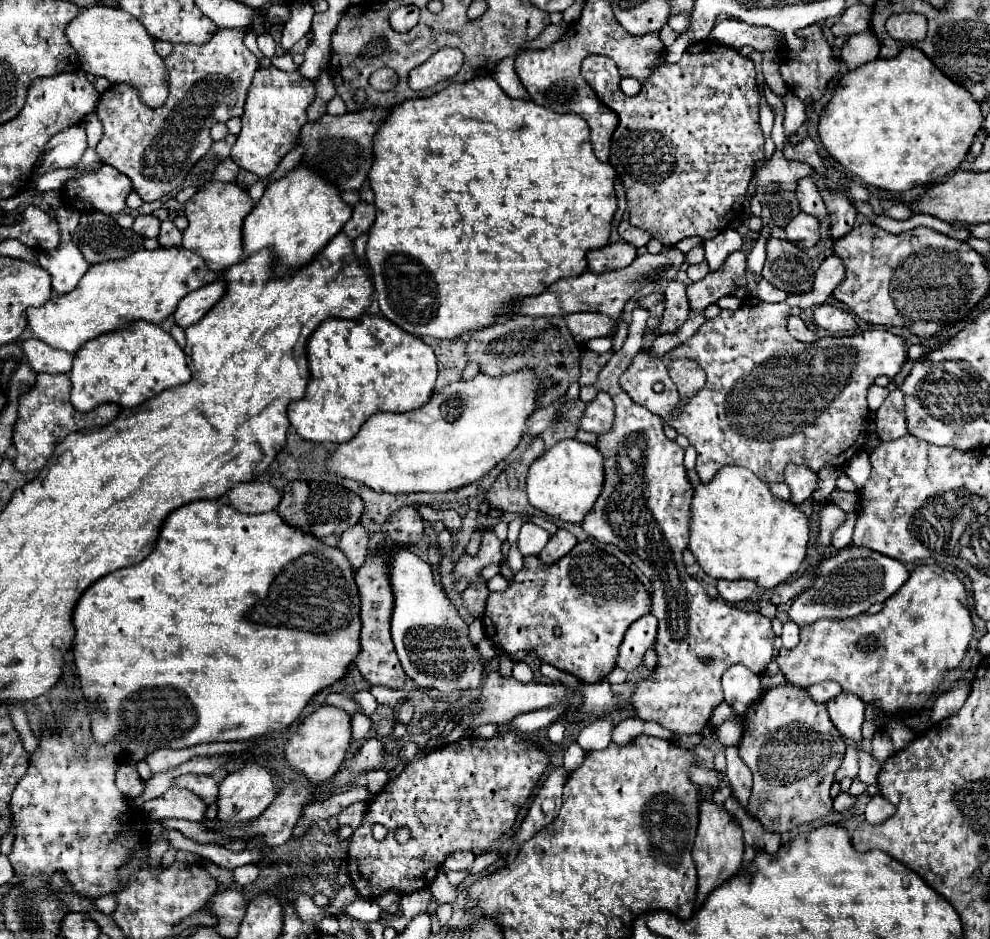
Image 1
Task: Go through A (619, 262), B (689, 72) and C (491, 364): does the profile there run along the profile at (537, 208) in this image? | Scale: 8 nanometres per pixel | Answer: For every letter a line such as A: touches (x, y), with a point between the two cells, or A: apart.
A: touches (591, 250)
B: touches (613, 167)
C: touches (482, 327)

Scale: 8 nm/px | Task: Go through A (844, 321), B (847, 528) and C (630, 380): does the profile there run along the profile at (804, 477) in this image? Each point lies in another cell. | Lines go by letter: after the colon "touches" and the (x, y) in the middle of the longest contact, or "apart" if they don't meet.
A: apart
B: apart
C: touches (797, 464)

